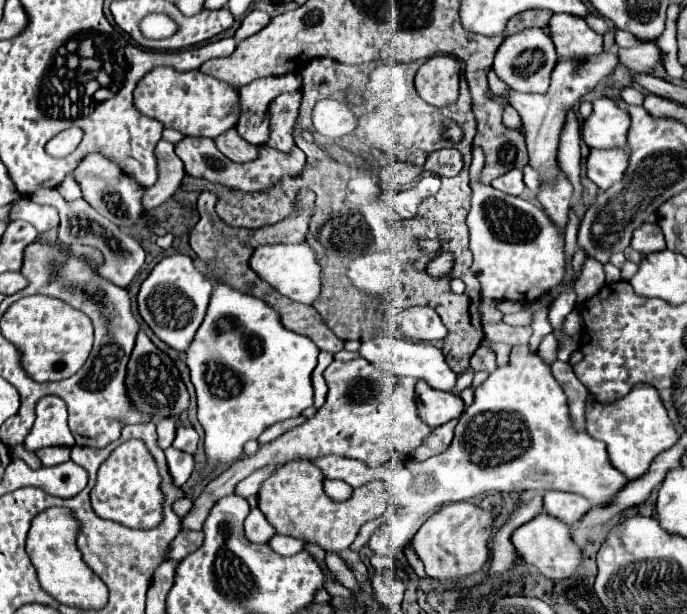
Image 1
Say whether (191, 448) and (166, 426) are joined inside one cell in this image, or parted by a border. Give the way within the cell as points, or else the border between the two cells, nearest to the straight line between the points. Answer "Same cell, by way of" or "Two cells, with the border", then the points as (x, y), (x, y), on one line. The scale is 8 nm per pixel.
Two cells, with the border (172, 445), (173, 440), (176, 436), (176, 427), (178, 427), (179, 424)

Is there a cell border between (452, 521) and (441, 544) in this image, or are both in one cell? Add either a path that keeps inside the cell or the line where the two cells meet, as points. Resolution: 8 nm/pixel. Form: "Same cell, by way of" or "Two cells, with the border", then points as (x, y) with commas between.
Same cell, by way of (447, 533)

